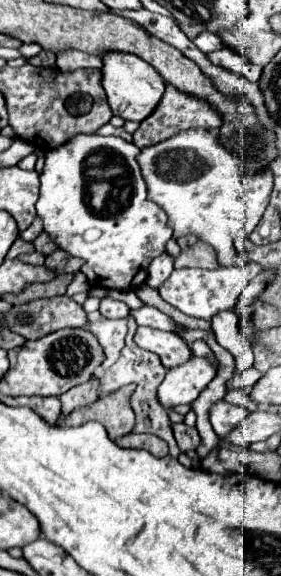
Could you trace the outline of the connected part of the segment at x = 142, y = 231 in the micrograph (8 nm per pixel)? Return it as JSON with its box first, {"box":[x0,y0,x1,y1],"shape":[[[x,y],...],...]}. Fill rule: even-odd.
{"box":[37,136,173,290],"shape":[[[75,136],[69,144],[47,152],[45,168],[41,172],[41,194],[37,200],[37,216],[43,220],[43,230],[53,238],[57,248],[71,256],[83,258],[83,274],[91,286],[133,290],[147,280],[149,262],[165,250],[167,240],[173,236],[167,214],[147,198],[147,184],[141,176],[135,156],[139,148],[117,136]]]}

